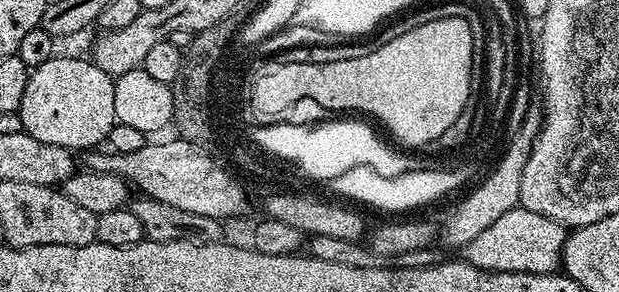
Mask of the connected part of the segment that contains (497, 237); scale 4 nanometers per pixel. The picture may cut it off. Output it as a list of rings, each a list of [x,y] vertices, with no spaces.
[[[515,208],[468,243],[464,247],[464,258],[476,268],[492,272],[553,274],[561,267],[567,233],[567,227],[561,226],[556,220],[548,220],[548,216],[540,216],[540,212]]]

